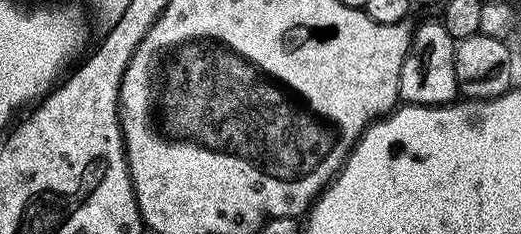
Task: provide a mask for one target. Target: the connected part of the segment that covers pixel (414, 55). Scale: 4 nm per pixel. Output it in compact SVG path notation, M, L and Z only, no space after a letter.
M426 21L413 30L410 50L400 69L398 96L407 105L449 105L459 96L456 83L456 42L443 22Z

